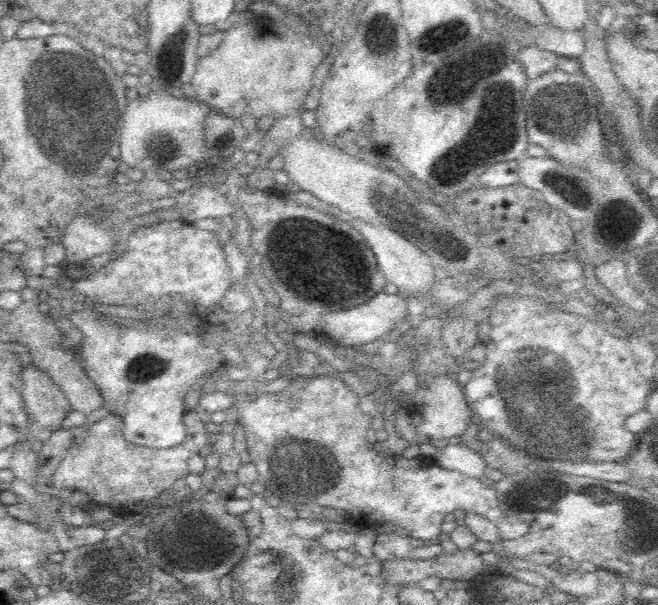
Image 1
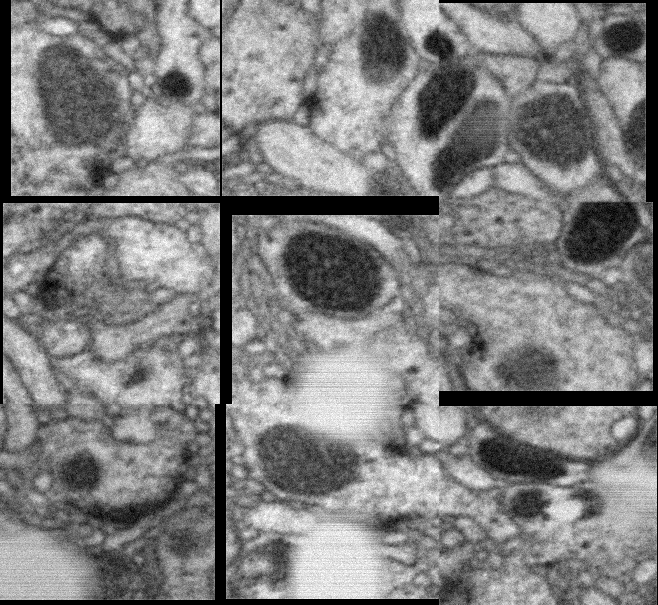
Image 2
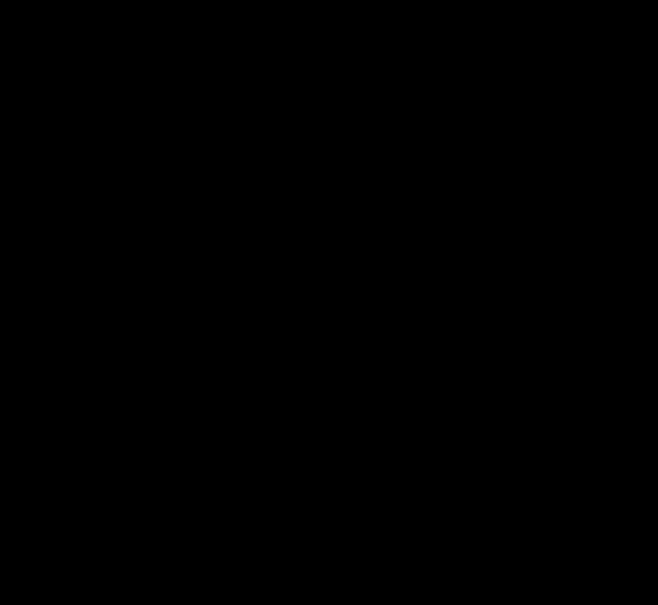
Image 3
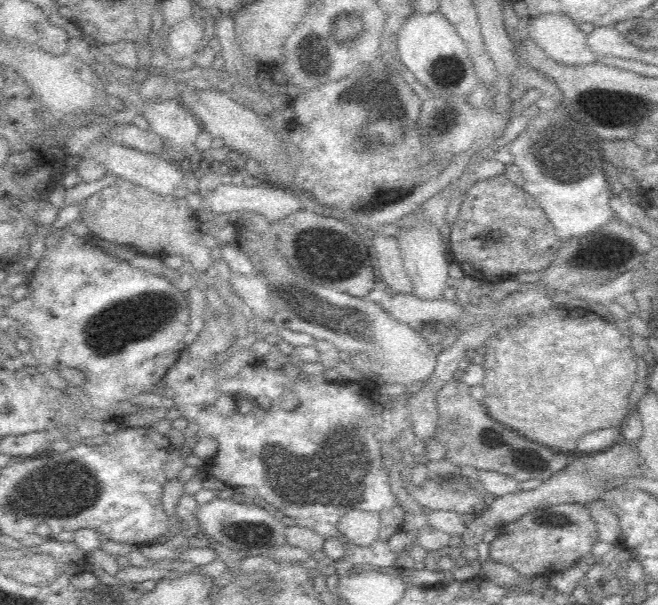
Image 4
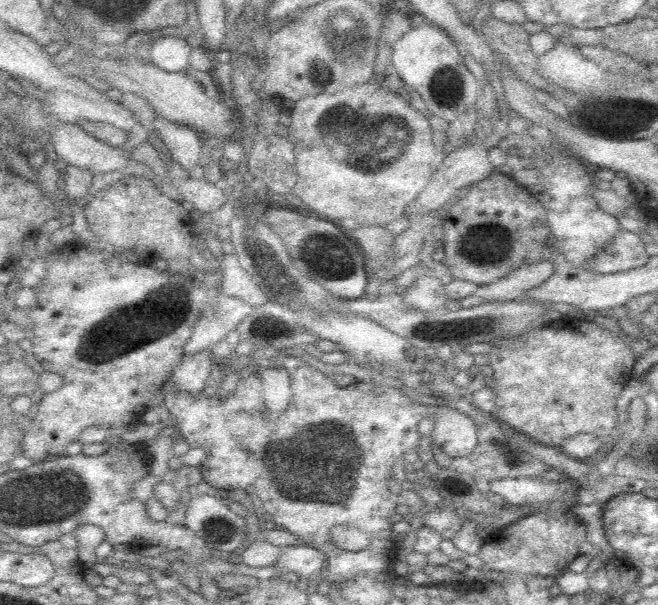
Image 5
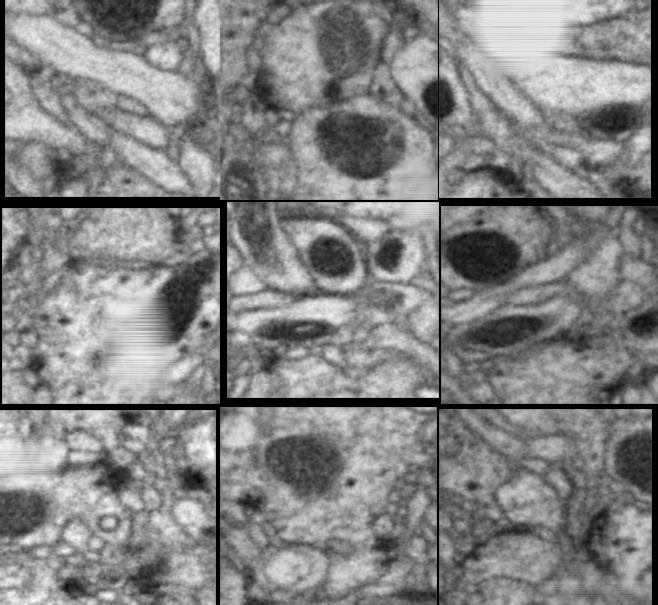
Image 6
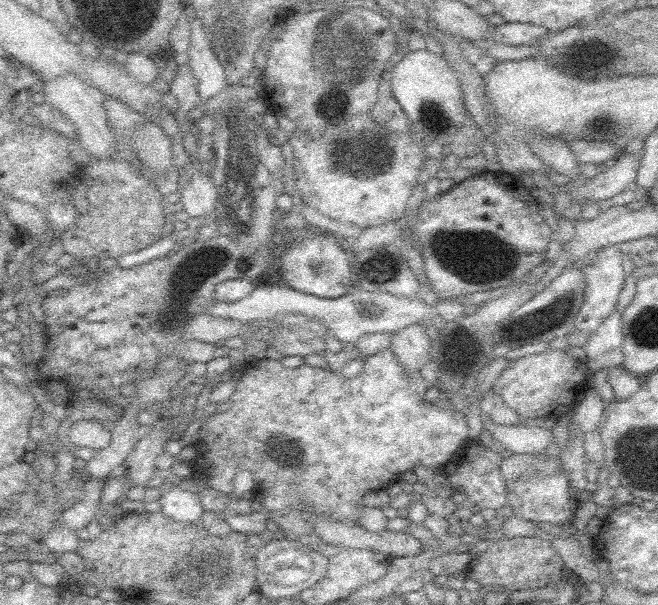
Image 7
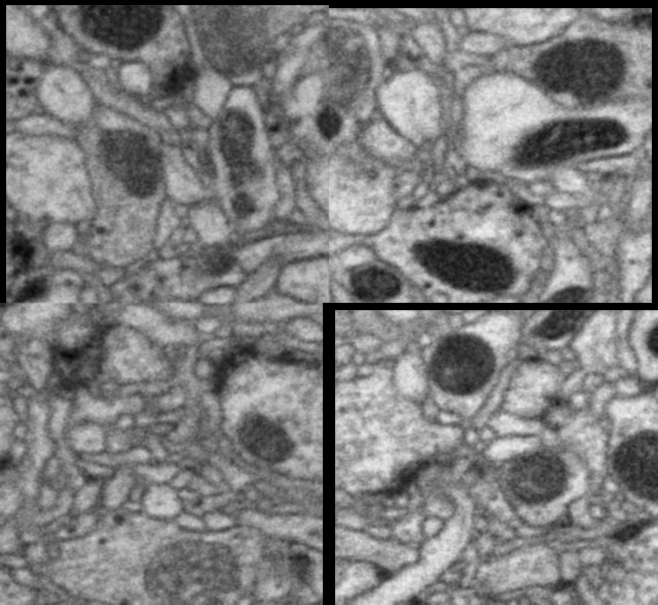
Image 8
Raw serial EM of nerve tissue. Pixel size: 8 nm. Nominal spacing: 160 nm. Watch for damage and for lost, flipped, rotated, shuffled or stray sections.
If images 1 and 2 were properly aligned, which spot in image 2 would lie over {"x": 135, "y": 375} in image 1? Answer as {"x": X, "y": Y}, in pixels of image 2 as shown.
{"x": 137, "y": 376}

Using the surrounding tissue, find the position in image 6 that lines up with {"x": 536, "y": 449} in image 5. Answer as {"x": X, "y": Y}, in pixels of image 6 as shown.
{"x": 529, "y": 454}

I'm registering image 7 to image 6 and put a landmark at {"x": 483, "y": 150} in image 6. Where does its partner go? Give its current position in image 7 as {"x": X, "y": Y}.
{"x": 490, "y": 154}

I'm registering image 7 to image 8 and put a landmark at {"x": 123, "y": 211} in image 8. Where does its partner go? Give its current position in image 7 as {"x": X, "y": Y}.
{"x": 117, "y": 206}

